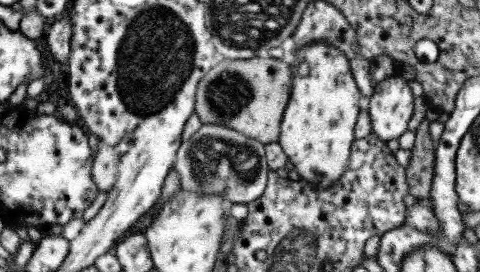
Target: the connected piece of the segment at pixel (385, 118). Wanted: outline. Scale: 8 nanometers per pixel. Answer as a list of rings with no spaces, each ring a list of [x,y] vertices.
[[[396,72],[376,83],[366,111],[371,133],[384,143],[397,140],[407,130],[413,100],[408,83]]]

